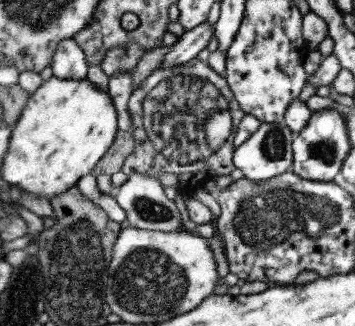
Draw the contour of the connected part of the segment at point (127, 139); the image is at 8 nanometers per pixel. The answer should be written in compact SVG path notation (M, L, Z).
M120 130L117 133L115 143L112 144L107 155L100 160L92 174L96 176L118 173L124 167L128 156L135 152L134 147L136 147L136 141L134 141L133 132Z

